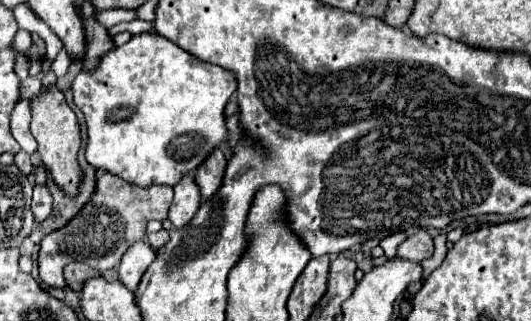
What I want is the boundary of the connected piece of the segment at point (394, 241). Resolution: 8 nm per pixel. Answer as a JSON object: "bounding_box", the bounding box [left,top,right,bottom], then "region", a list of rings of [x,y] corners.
{"bounding_box":[380,231,408,259],"region":[[[400,231],[400,233],[396,233],[396,235],[390,235],[390,237],[384,237],[382,241],[380,241],[380,247],[384,249],[384,253],[386,253],[386,257],[390,259],[390,257],[394,257],[396,255],[396,251],[398,251],[398,245],[406,239],[408,235],[404,233],[404,231]]]}

